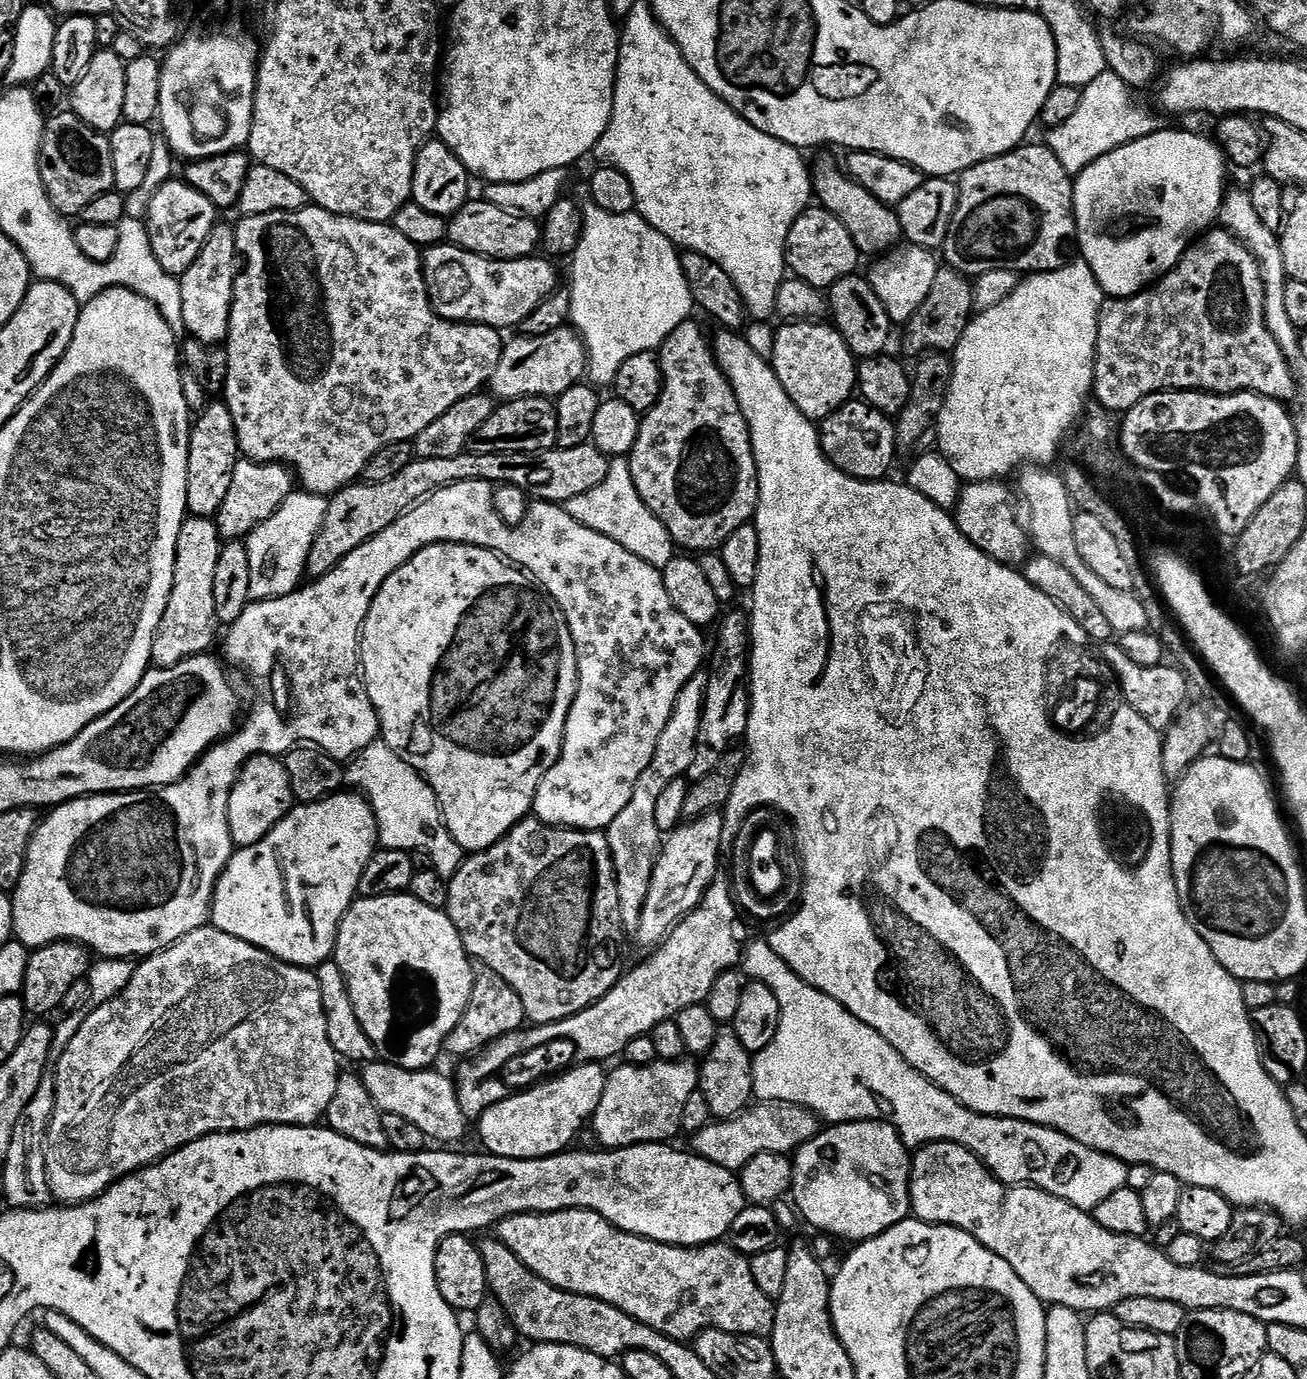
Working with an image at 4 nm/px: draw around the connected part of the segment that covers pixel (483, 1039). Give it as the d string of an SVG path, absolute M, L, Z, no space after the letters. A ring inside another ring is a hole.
M487 970L475 973L472 982L470 1002L454 1030L448 1036L444 1044L444 1052L452 1056L464 1056L460 1058L472 1058L484 1051L485 1048L502 1039L506 1034L521 1031L526 1021L522 1010L522 998L510 990L510 986L498 974Z

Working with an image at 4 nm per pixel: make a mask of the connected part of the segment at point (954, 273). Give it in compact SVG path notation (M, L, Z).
M947 266L937 267L934 274L934 282L930 285L930 294L926 294L926 302L918 306L914 318L910 318L904 332L904 344L915 354L927 354L929 352L955 353L958 342L966 330L968 321L974 313L973 281L963 276L958 270Z

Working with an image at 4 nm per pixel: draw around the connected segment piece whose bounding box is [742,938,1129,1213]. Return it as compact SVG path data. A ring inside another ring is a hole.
M753 939L744 950L742 971L749 981L765 984L774 990L780 1007L780 1025L778 1034L770 1046L759 1049L753 1055L754 1096L757 1101L773 1104L797 1104L809 1108L821 1121L832 1124L847 1124L853 1120L883 1120L893 1124L902 1142L910 1150L919 1150L925 1144L939 1140L954 1142L966 1146L990 1171L1006 1185L1031 1186L1041 1188L1063 1200L1069 1200L1082 1211L1091 1213L1092 1209L1103 1202L1114 1190L1122 1190L1128 1182L1129 1165L1105 1152L1082 1146L1066 1134L1053 1128L1044 1128L1041 1124L1031 1124L1025 1120L1012 1120L1008 1116L983 1116L958 1103L948 1092L941 1090L918 1070L914 1070L866 1022L854 1018L837 1000L830 998L822 990L810 986L768 944L767 939Z

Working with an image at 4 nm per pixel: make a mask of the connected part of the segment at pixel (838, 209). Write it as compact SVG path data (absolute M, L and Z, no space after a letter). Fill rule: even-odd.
M824 160L815 165L812 172L812 186L819 207L824 208L842 226L846 226L850 238L854 238L854 246L860 251L861 257L875 258L885 256L904 240L904 231L900 221L900 213L895 207L878 202L870 190L866 190L857 180L852 179L843 167L840 168L832 160Z

